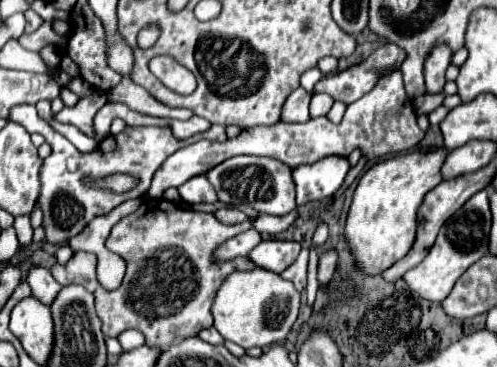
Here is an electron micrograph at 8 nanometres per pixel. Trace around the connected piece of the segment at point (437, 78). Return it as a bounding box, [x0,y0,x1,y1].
[424,45,452,93]

